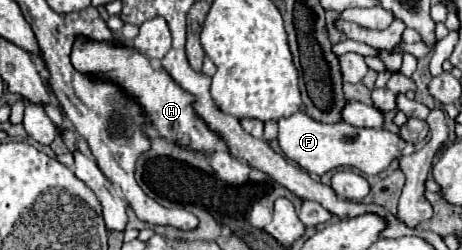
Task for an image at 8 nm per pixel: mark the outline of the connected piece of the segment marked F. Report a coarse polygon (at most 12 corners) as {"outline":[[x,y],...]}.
{"outline":[[278,122],[290,160],[318,176],[338,166],[384,172],[414,144],[384,128]]}

